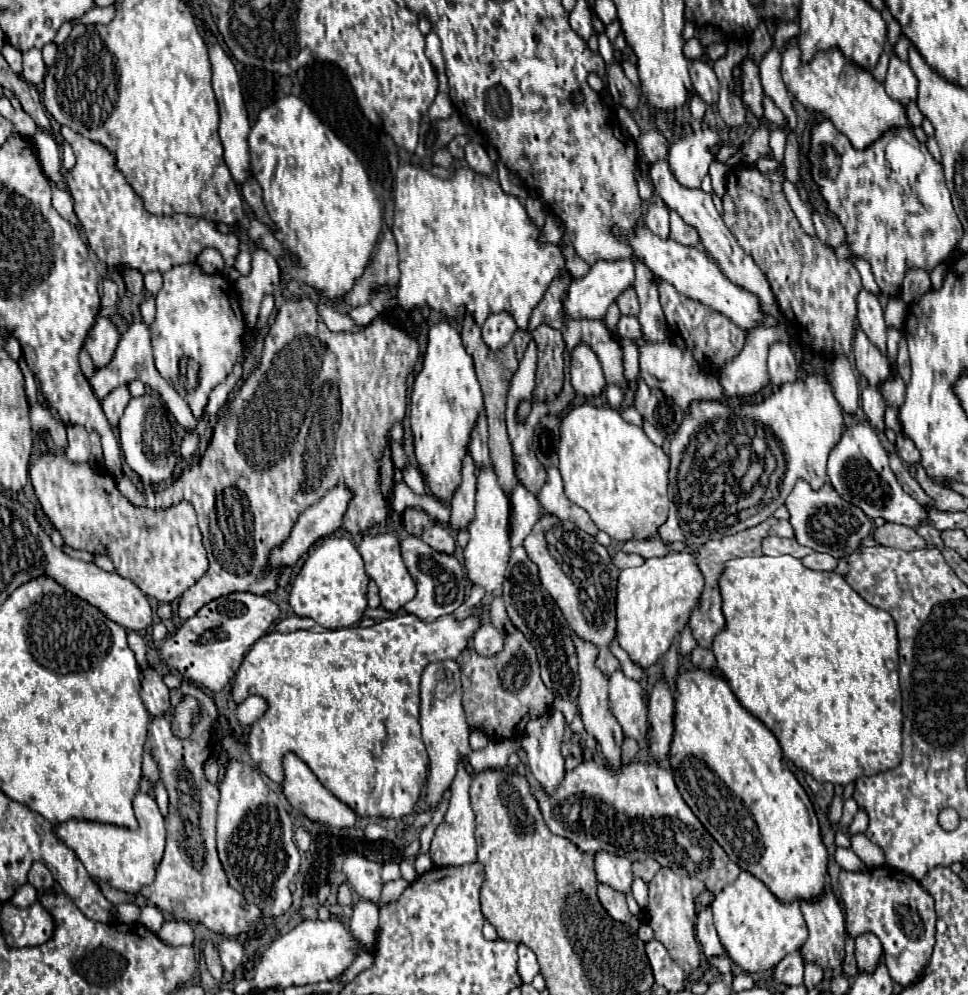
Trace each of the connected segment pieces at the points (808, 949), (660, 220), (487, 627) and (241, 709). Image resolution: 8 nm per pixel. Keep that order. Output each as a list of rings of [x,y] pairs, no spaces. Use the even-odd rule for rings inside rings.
[[[826,890],[818,900],[814,902],[802,902],[802,916],[806,920],[808,926],[808,940],[804,942],[804,946],[800,948],[802,960],[804,964],[812,962],[816,966],[820,966],[824,972],[826,970],[836,970],[842,966],[844,962],[844,938],[846,938],[846,926],[844,926],[844,912],[838,904],[838,900],[834,898],[834,894],[830,890]]]
[[[650,204],[648,210],[646,210],[646,216],[644,216],[644,224],[652,234],[666,240],[670,236],[668,208],[656,208],[656,204]]]
[[[482,624],[476,634],[474,634],[474,650],[480,656],[494,656],[502,650],[504,646],[504,636],[492,626],[492,624]]]
[[[248,696],[238,704],[238,720],[258,720],[268,710],[268,702],[262,696]]]

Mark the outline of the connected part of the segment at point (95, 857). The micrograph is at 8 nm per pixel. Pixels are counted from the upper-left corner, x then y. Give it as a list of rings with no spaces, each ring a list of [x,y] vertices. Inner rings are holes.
[[[138,792],[134,796],[134,812],[140,822],[138,830],[118,828],[100,822],[84,822],[84,820],[68,820],[60,822],[54,830],[60,842],[64,842],[70,850],[76,852],[80,862],[86,866],[88,874],[94,880],[108,882],[110,886],[124,890],[128,894],[138,894],[142,886],[154,882],[156,866],[162,860],[164,844],[166,844],[166,826],[164,816],[160,814],[156,800],[148,794]]]

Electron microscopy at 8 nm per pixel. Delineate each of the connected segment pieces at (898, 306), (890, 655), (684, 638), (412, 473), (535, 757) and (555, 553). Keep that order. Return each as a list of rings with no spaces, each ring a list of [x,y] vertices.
[[[894,296],[888,300],[888,306],[884,310],[884,318],[886,318],[886,324],[888,326],[898,326],[902,328],[904,326],[904,320],[906,320],[906,310],[908,310],[908,304],[904,304],[904,300],[900,296]]]
[[[748,556],[734,558],[726,562],[724,574],[720,576],[720,592],[722,592],[722,612],[726,616],[726,628],[716,634],[712,652],[716,656],[718,668],[726,674],[728,684],[740,704],[758,720],[762,720],[772,734],[778,738],[782,752],[788,760],[792,760],[798,768],[812,774],[818,782],[832,782],[846,786],[860,776],[874,776],[886,770],[892,770],[902,760],[902,692],[898,674],[898,638],[894,618],[872,604],[868,604],[840,574],[836,572],[816,572],[806,568],[794,556]]]
[[[686,626],[686,628],[680,632],[680,654],[682,654],[682,656],[688,656],[694,648],[696,648],[696,640],[694,640],[694,636],[690,634],[690,628]]]
[[[408,464],[406,468],[404,468],[404,482],[410,486],[410,490],[412,492],[416,492],[416,494],[424,494],[424,480],[422,480],[422,474],[420,474],[420,470],[416,468],[416,464]]]
[[[550,710],[548,714],[528,722],[520,744],[524,746],[530,770],[540,786],[554,790],[564,774],[564,756],[560,744],[568,722],[560,710]]]
[[[550,514],[536,522],[530,536],[524,540],[524,548],[538,564],[540,582],[556,600],[570,628],[578,638],[598,648],[596,668],[604,678],[610,678],[612,672],[620,670],[618,658],[610,652],[610,642],[616,638],[616,584],[620,570],[612,564],[608,550],[572,522],[562,522]]]

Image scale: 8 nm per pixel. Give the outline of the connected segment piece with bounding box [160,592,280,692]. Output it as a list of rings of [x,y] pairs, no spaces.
[[[232,592],[208,602],[192,618],[188,618],[176,634],[162,642],[160,654],[166,664],[186,680],[218,692],[232,680],[238,666],[242,664],[242,656],[246,654],[246,650],[268,632],[278,616],[280,610],[276,602],[270,600],[270,596]]]

